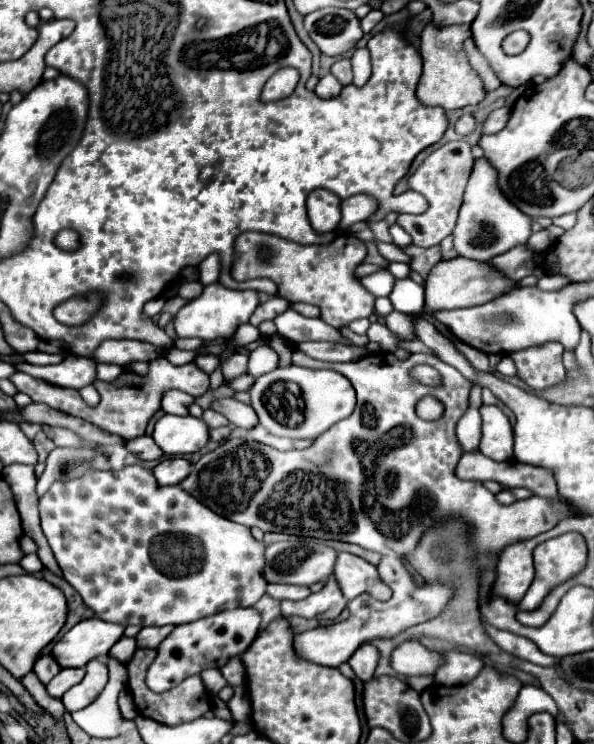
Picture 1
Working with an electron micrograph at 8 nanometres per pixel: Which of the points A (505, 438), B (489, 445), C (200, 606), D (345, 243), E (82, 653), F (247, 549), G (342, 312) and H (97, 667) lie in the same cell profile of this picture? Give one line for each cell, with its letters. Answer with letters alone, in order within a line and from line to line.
A B
C F
D G
E
H

